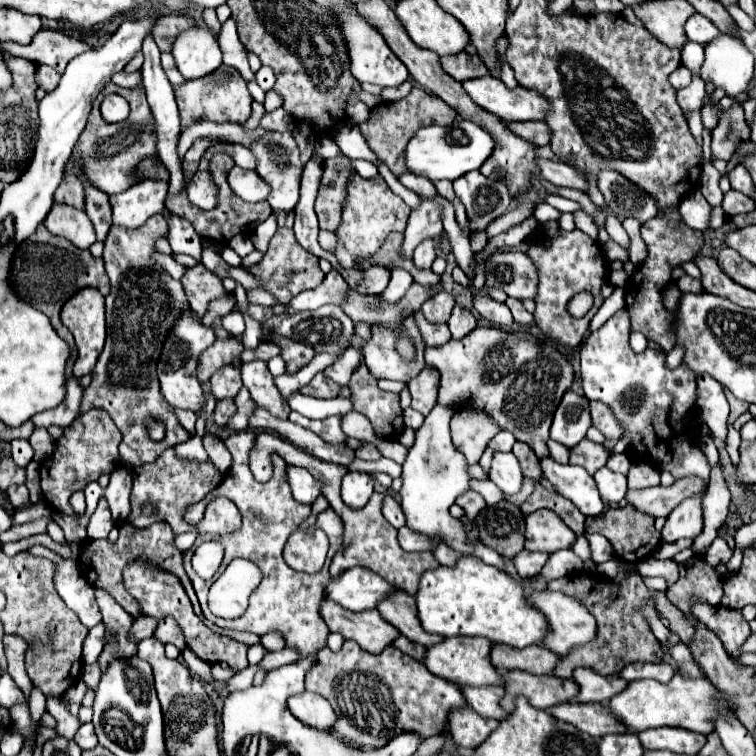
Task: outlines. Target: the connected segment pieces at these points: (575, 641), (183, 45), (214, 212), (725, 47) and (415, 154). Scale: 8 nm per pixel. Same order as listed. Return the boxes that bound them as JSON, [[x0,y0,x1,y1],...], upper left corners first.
[[526,590,596,656],[172,26,222,80],[166,154,270,242],[700,34,754,98],[404,120,494,182]]

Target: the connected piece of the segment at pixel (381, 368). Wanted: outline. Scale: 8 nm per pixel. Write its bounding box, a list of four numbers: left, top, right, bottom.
[362,318,424,382]

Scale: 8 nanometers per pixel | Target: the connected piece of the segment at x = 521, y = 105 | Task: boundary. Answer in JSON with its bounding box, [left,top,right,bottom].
[462,76,548,122]

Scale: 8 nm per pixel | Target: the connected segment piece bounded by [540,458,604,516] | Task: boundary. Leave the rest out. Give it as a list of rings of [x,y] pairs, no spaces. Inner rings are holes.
[[[552,458],[540,460],[542,474],[564,498],[572,500],[584,516],[598,516],[604,510],[594,478],[582,468],[572,464],[558,464]]]

